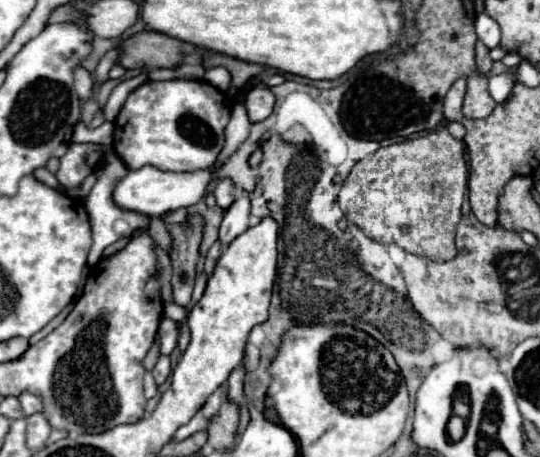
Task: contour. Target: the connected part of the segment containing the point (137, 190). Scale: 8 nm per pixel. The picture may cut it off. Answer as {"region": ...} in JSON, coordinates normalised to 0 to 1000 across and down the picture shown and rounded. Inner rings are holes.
{"region":[[[267,363],[263,372],[237,372],[237,381],[215,398],[207,438],[226,460],[270,473],[296,473],[315,460],[359,451],[378,429],[385,403],[389,403],[389,368],[363,376],[300,376],[293,368]]]}

